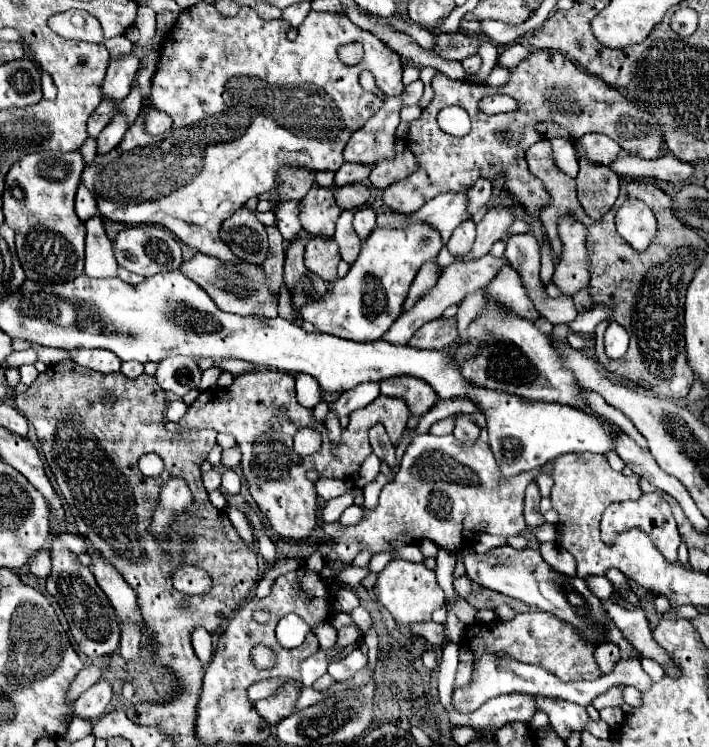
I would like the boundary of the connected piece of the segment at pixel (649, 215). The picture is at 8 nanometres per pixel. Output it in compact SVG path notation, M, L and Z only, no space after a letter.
M627 200L617 212L617 232L639 252L643 252L657 230L653 212L641 200Z

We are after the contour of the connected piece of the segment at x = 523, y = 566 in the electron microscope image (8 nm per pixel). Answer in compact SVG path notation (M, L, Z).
M499 546L493 548L485 554L475 554L475 552L467 552L463 558L465 564L465 574L471 582L477 582L489 590L501 592L505 596L517 598L525 604L529 604L531 608L539 608L543 612L551 612L553 616L573 624L575 628L579 628L587 640L599 644L603 642L603 632L605 632L605 622L607 612L601 608L601 600L597 596L593 596L593 592L587 588L587 582L583 578L569 578L565 574L559 574L557 570L553 570L539 554L539 550L515 550L511 546Z

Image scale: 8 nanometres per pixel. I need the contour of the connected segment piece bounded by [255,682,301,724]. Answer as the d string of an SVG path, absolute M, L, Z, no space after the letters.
M285 682L277 696L271 696L271 698L265 698L265 700L259 700L255 702L255 708L257 712L269 722L269 724L279 724L281 718L287 718L289 714L295 712L295 702L301 694L301 688L297 688L295 684L289 684Z

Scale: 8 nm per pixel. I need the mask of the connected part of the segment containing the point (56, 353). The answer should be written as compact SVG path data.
M33 346L39 350L39 360L45 362L47 366L51 364L57 364L57 362L63 362L67 358L67 352L65 350L59 350L59 348L43 348L43 346Z

